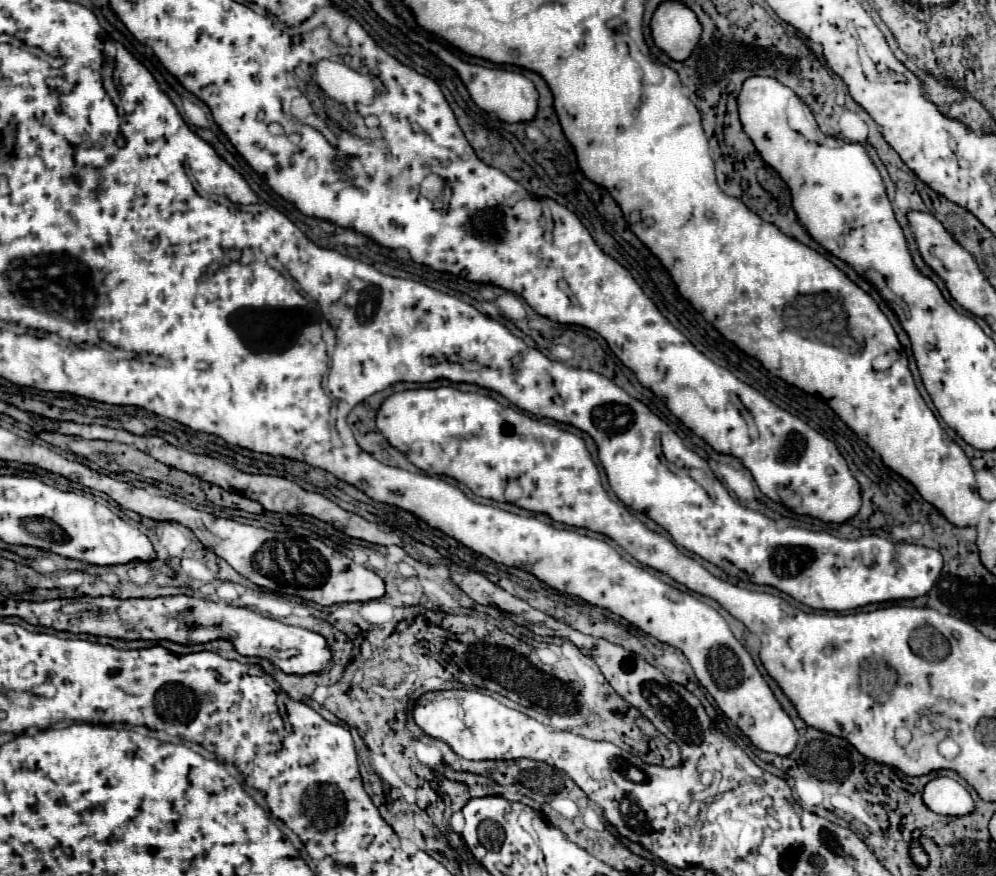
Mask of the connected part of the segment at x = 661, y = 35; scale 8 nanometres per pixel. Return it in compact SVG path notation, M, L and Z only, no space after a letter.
M662 2L652 16L652 38L670 58L684 60L700 38L698 18L680 2Z

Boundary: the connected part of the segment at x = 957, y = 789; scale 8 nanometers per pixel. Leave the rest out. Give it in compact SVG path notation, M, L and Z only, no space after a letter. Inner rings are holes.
M938 776L924 786L924 804L940 816L964 816L976 810L970 792L950 776Z

